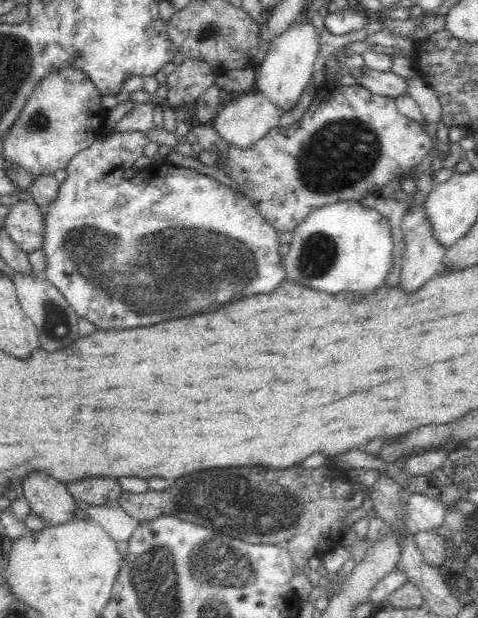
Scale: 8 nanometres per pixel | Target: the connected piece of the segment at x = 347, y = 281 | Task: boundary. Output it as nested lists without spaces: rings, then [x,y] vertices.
[[[339,201],[318,207],[294,229],[289,251],[282,262],[286,279],[301,285],[327,293],[349,289],[367,295],[383,285],[393,265],[390,221],[359,201]]]

